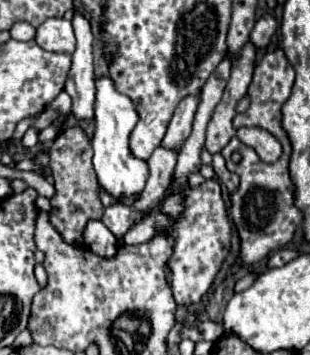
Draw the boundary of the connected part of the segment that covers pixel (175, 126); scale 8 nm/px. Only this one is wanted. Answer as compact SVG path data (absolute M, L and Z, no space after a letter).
M190 95L186 99L182 99L182 103L176 107L176 113L166 129L166 135L160 143L160 147L176 149L176 151L182 149L186 137L192 131L192 119L194 119L196 107L198 107L198 95Z

